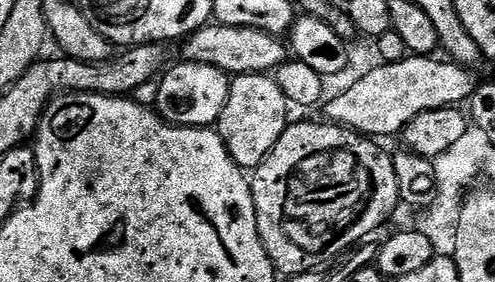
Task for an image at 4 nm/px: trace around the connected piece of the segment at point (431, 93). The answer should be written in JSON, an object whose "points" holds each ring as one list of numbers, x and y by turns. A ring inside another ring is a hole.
{"points":[[411,55,396,63,383,63,367,71,356,83,351,83,340,95,328,98,326,118,348,127,360,135,380,137,398,136,416,117,426,111,463,105,471,98,477,86,475,71,446,58]]}

